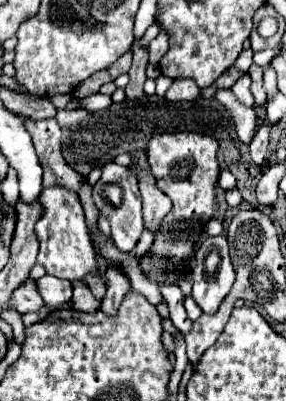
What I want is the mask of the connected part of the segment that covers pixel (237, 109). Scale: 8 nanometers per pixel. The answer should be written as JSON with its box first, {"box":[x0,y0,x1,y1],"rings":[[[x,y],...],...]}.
{"box":[214,89,258,145],"rings":[[[216,89],[214,95],[222,105],[226,105],[226,109],[230,111],[234,125],[236,125],[236,133],[238,139],[244,145],[250,145],[250,141],[254,139],[254,133],[258,129],[258,119],[256,119],[256,111],[252,107],[244,107],[242,103],[238,103],[238,99],[234,97],[234,93],[230,89]]]}

